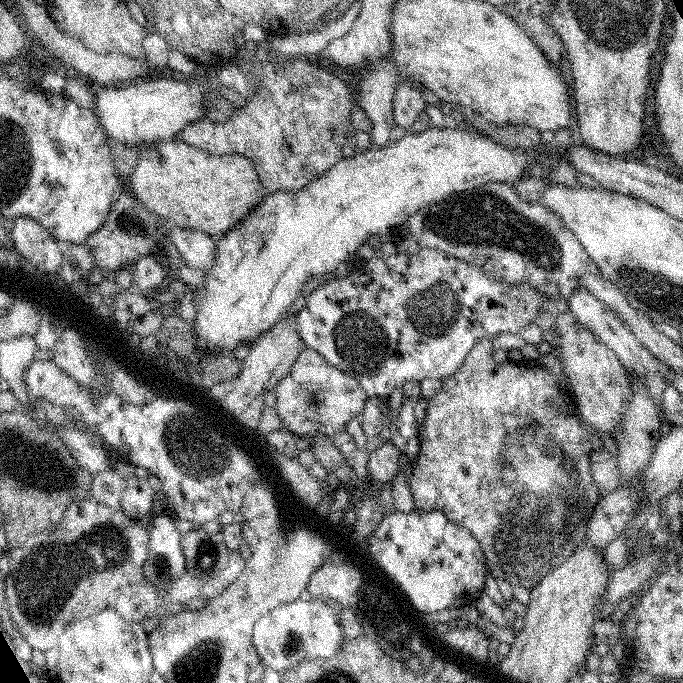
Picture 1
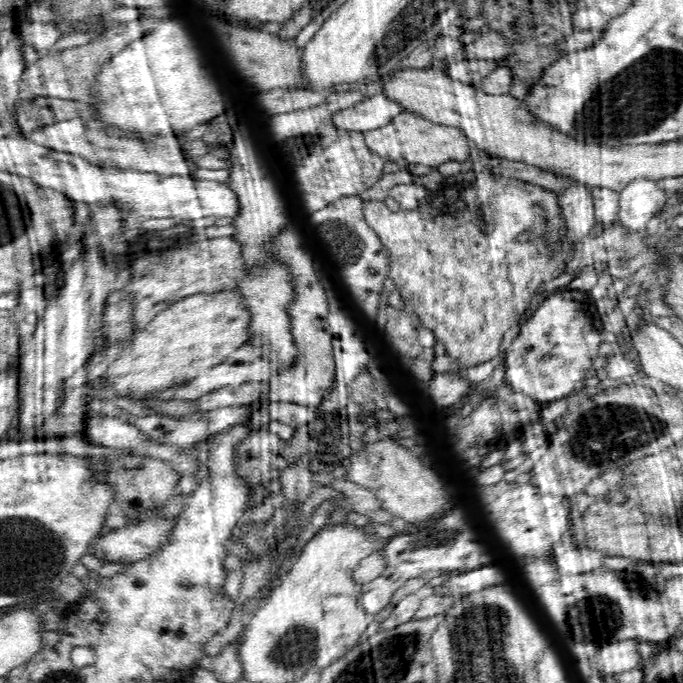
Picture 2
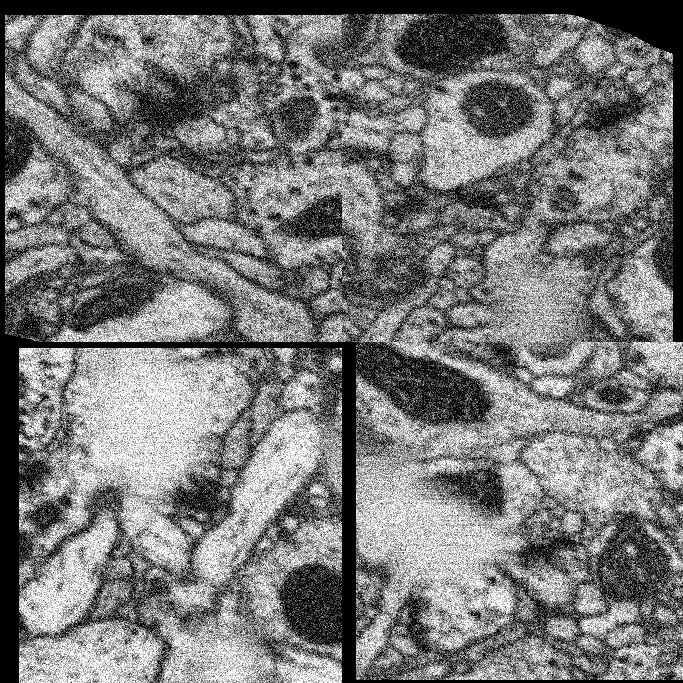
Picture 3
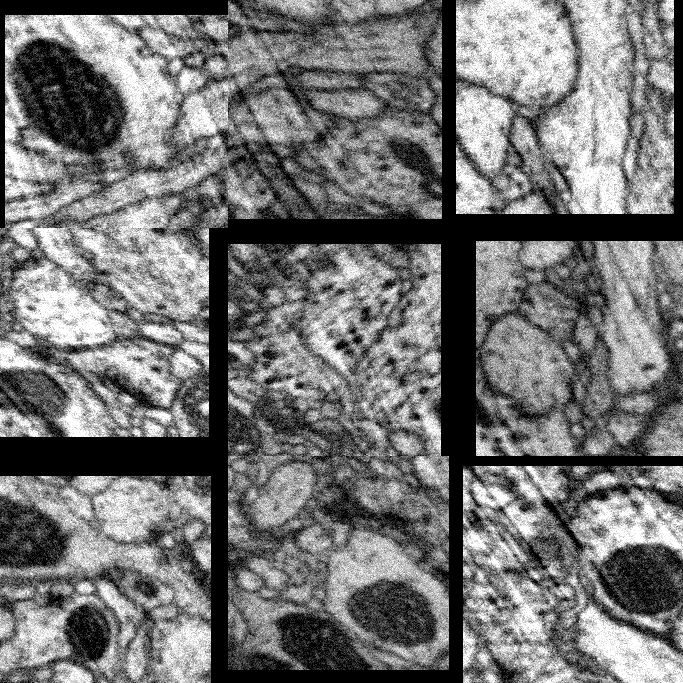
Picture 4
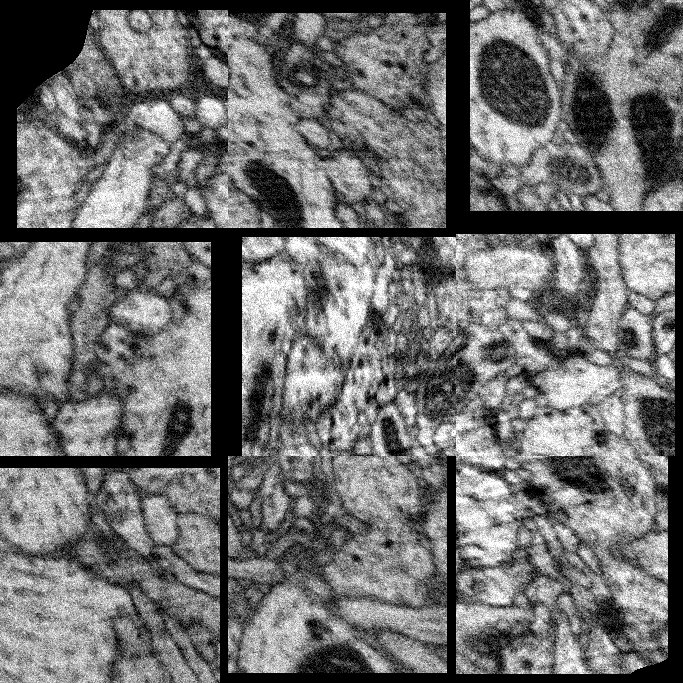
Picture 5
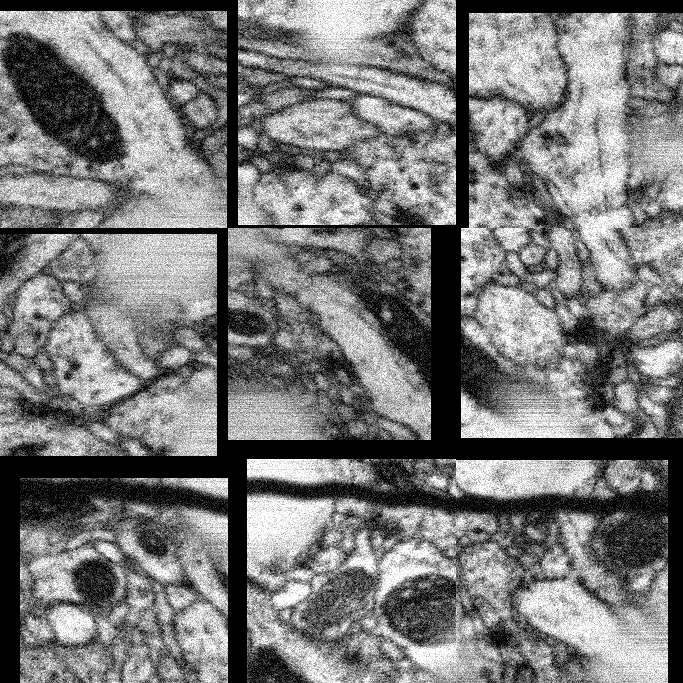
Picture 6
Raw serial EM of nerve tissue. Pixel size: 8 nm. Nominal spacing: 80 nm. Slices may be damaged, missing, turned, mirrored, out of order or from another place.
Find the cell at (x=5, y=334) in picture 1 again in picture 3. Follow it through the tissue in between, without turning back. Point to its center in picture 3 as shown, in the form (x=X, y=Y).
(x=595, y=52)

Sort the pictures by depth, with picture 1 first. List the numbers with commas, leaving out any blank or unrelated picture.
1, 2, 3, 4, 5, 6

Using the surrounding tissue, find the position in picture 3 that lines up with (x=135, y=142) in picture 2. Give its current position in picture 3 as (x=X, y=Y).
(x=165, y=615)

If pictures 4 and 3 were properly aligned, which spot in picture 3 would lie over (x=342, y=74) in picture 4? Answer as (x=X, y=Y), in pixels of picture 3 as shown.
(x=241, y=270)

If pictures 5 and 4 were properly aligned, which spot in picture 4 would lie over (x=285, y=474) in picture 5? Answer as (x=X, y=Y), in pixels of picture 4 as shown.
(x=274, y=252)

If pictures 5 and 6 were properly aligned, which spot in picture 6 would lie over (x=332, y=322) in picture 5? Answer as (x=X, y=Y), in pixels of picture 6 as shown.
(x=373, y=320)

